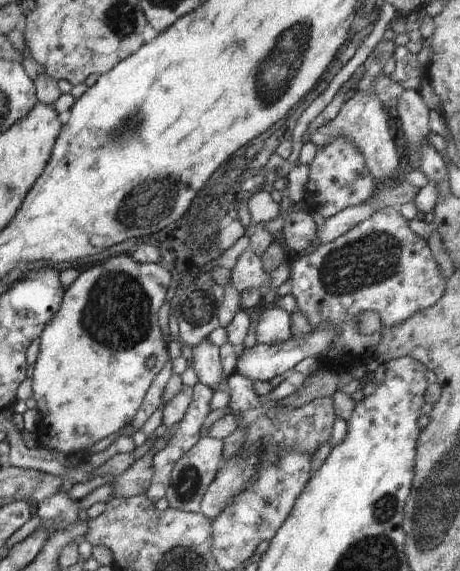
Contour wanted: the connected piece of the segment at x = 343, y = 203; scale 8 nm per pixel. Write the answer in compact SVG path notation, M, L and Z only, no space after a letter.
M339 136L328 145L318 146L317 153L309 164L309 176L306 183L306 193L328 196L328 217L335 215L345 208L359 205L368 201L380 184L371 175L366 166L364 155L348 138Z

